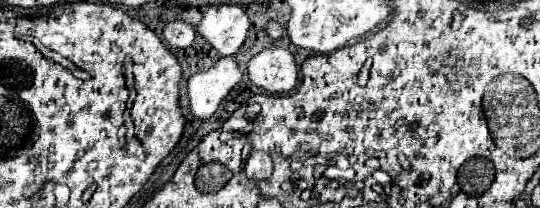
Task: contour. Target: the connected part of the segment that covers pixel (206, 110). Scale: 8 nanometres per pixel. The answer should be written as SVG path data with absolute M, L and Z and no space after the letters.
M220 57L208 71L196 73L188 79L188 99L192 115L208 119L228 97L228 93L242 81L242 69L234 57Z

